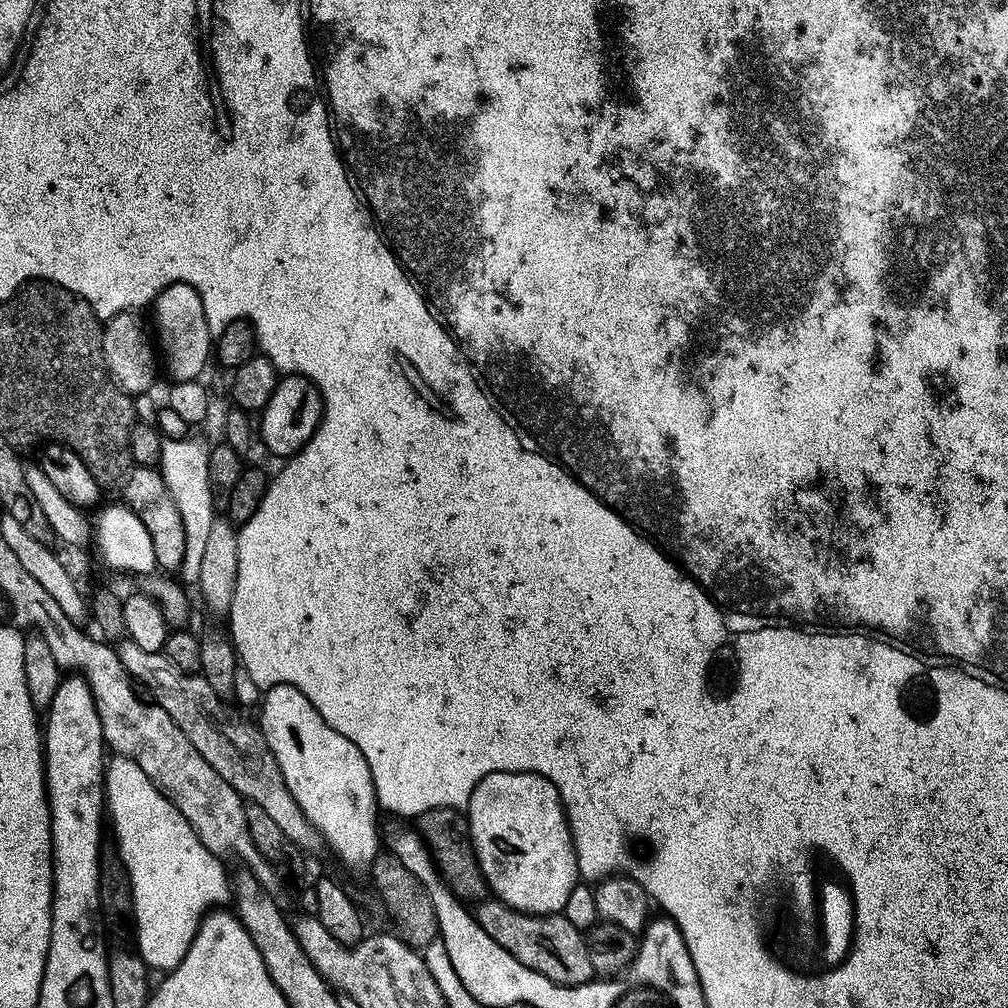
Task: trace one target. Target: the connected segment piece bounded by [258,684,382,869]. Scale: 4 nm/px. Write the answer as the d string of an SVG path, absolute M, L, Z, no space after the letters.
M279 684L263 693L258 727L286 778L294 802L320 835L321 841L348 867L367 869L378 855L382 836L376 833L376 791L374 778L362 750L342 738L318 710L294 686Z

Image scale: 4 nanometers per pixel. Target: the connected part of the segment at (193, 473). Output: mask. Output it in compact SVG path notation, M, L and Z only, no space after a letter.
M192 438L165 439L162 446L162 458L158 465L158 471L164 475L164 481L170 490L170 498L174 498L174 506L178 506L178 514L182 514L184 561L178 576L188 586L196 584L198 570L202 570L202 554L206 547L206 541L208 541L208 531L218 518L218 512L212 505L214 497L210 486L209 451L209 445L204 445L200 440L192 440Z

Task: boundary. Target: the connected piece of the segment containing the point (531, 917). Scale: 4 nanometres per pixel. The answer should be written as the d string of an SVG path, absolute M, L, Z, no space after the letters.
M489 898L475 905L474 915L482 930L486 930L486 934L490 934L490 938L494 938L494 942L506 950L506 954L518 958L522 966L530 966L530 970L550 978L550 982L564 984L569 988L593 979L585 933L570 926L563 914L537 916L530 912L520 912L501 900Z

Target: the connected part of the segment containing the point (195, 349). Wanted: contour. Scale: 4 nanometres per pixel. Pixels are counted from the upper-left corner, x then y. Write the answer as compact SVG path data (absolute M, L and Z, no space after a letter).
M168 284L166 290L158 293L154 301L156 308L156 328L160 331L159 351L162 364L168 367L173 381L194 380L207 366L214 352L214 333L208 329L206 314L202 310L200 292L189 284Z

